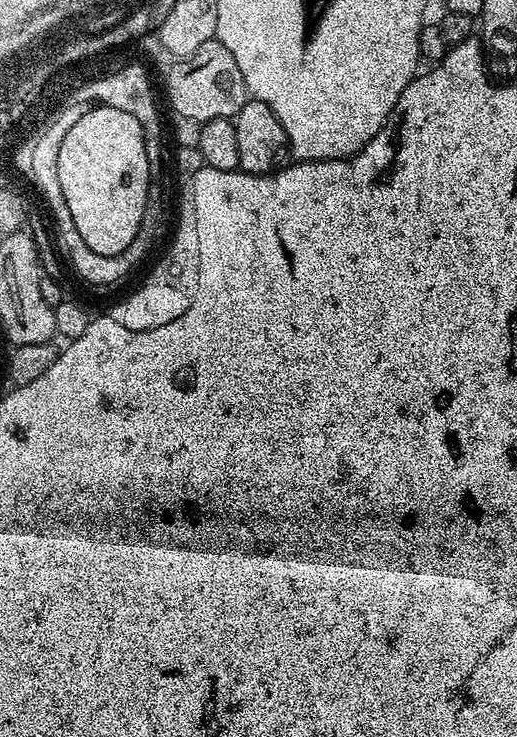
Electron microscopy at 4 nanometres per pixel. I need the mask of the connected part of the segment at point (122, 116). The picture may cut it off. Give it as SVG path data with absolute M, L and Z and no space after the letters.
M92 106L88 113L77 115L72 120L69 133L62 139L58 150L58 179L70 208L70 215L78 234L86 246L100 255L116 255L130 246L142 225L143 211L146 208L148 175L150 166L146 158L146 142L143 141L142 126L139 120L125 110L107 106Z

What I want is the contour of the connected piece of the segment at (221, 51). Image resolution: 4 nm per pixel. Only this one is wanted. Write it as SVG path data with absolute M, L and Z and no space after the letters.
M215 38L202 42L194 54L179 57L168 72L168 104L173 113L182 118L190 118L199 124L210 122L214 118L232 120L250 99L248 87L234 62L230 50L222 46Z

